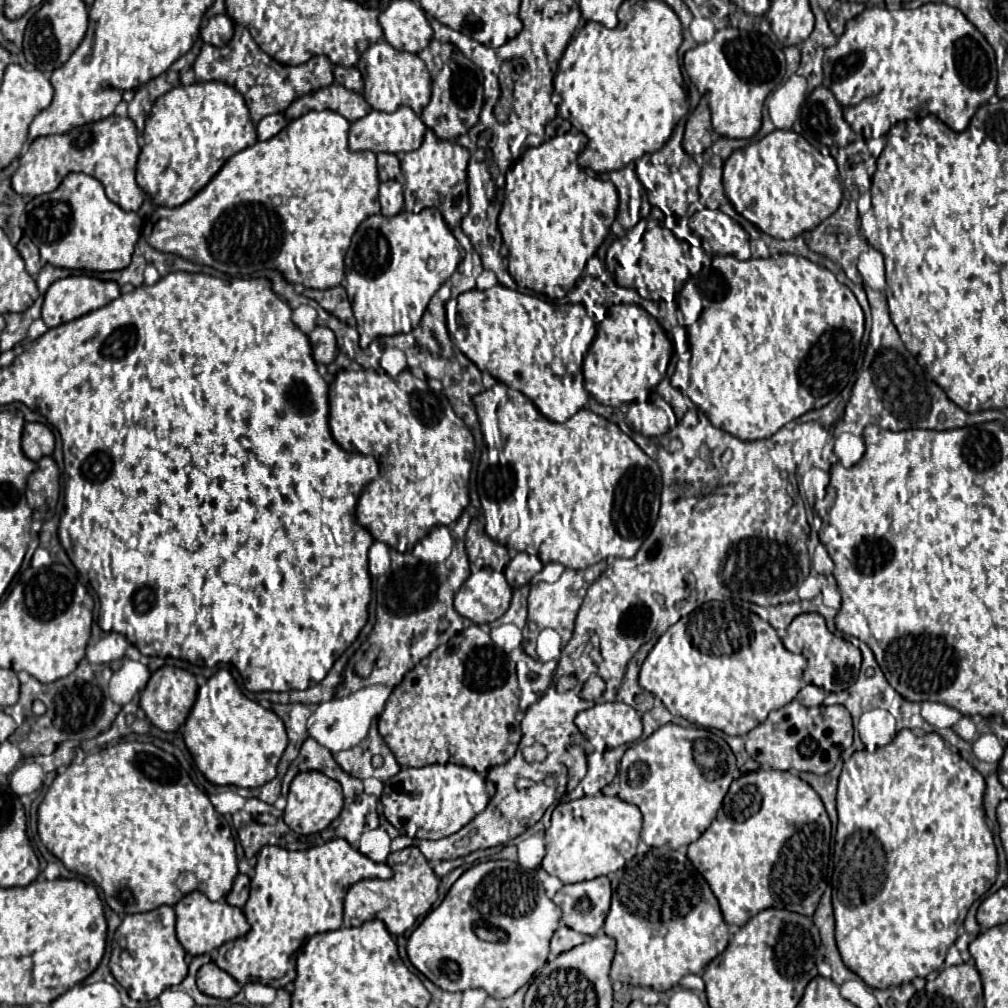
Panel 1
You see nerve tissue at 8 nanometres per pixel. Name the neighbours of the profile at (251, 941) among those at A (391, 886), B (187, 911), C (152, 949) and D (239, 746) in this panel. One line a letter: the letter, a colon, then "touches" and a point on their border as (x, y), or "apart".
A: touches (361, 880)
B: touches (239, 936)
C: apart
D: apart

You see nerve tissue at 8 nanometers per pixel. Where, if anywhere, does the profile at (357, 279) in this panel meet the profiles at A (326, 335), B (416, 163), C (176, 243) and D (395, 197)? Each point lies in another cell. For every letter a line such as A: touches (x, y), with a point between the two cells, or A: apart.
A: apart
B: touches (430, 207)
C: touches (350, 243)
D: touches (391, 215)

